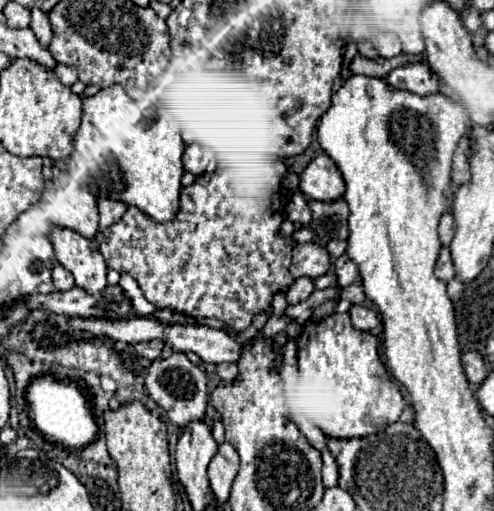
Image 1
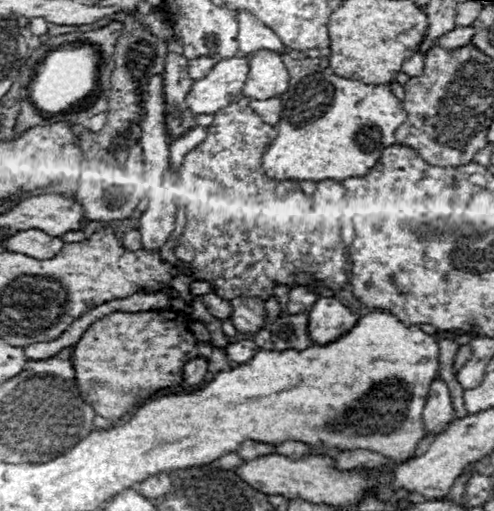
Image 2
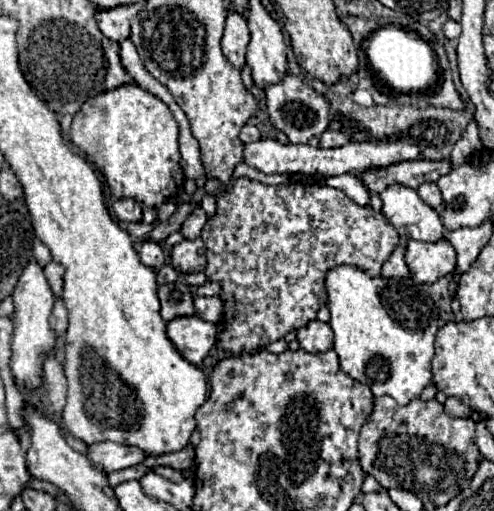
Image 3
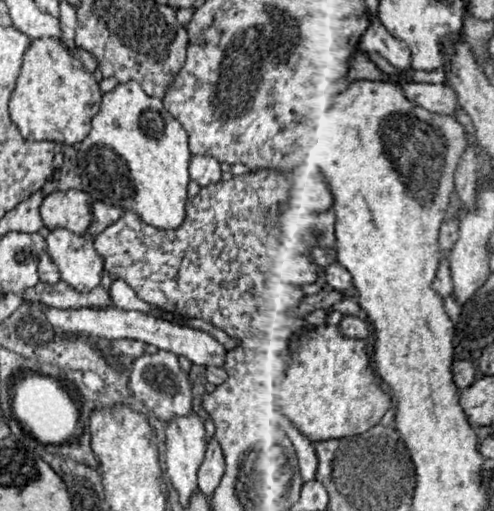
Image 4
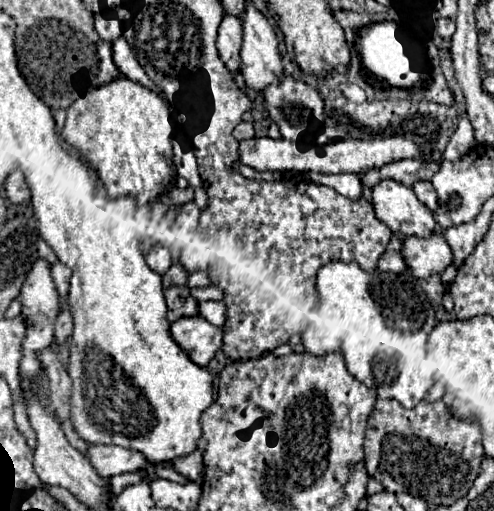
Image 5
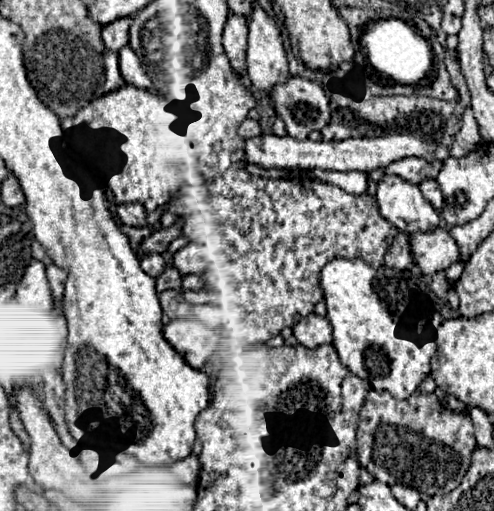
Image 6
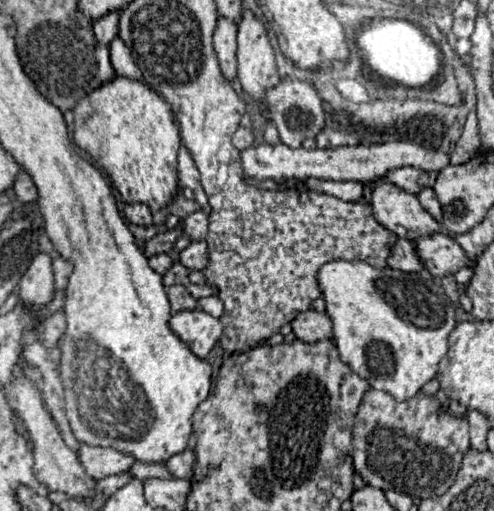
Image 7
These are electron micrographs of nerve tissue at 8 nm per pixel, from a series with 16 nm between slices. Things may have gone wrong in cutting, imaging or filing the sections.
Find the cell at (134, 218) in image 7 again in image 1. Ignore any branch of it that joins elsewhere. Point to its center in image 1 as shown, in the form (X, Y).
(361, 317)

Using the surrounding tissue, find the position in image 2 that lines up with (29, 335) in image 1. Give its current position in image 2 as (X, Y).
(140, 40)

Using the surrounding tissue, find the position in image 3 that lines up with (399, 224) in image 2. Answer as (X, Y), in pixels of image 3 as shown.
(291, 397)

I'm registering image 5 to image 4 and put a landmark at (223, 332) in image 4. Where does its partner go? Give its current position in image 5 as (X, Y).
(245, 176)

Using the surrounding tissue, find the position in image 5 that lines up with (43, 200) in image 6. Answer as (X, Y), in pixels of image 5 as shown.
(49, 195)

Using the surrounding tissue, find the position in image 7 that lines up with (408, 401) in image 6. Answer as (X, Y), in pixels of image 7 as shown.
(408, 404)

